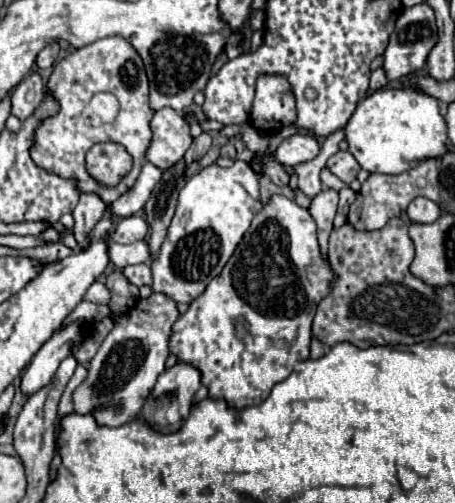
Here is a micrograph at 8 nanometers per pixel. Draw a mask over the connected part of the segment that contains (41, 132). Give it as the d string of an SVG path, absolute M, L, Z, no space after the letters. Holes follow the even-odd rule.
M105 37L101 41L95 41L87 47L71 49L61 61L53 65L53 73L47 81L47 93L57 101L59 111L53 117L43 119L33 135L31 145L31 159L37 167L45 169L47 173L55 173L65 179L75 179L77 189L81 193L95 193L105 203L115 201L125 191L133 187L133 183L139 177L141 167L147 163L147 149L151 145L151 127L149 121L153 117L153 109L149 105L149 83L143 69L141 57L123 41L123 37ZM99 91L109 91L119 99L119 115L113 123L99 125L99 127L87 127L81 119L81 111L91 101L91 97ZM103 141L121 143L127 147L129 153L133 153L133 171L115 187L107 189L101 187L97 181L93 181L85 171L85 153L95 145Z

